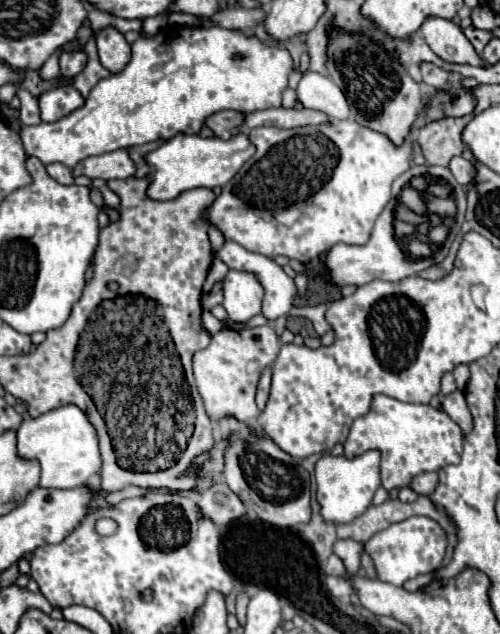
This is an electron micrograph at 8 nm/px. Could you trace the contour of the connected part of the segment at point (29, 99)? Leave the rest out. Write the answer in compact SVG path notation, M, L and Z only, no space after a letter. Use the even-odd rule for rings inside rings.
M17 87L17 97L21 99L21 123L25 125L39 125L41 117L39 117L39 105L37 105L37 97L33 97L27 89Z

